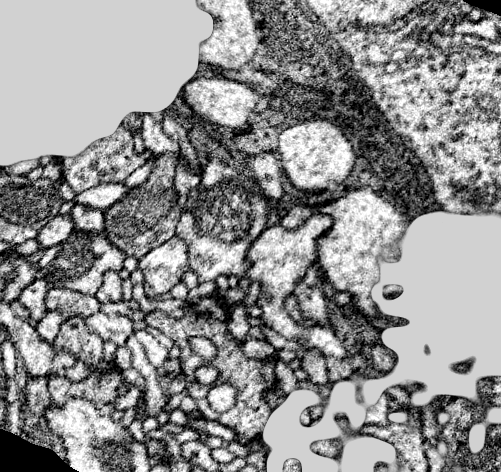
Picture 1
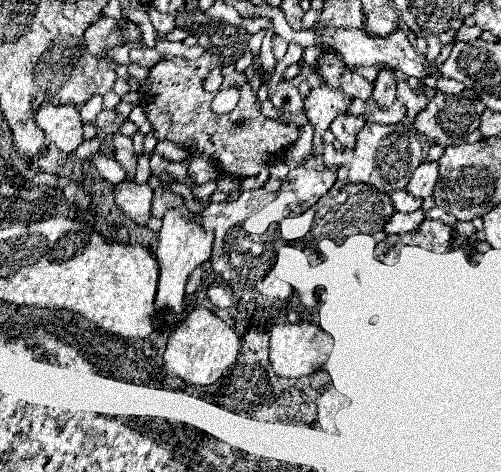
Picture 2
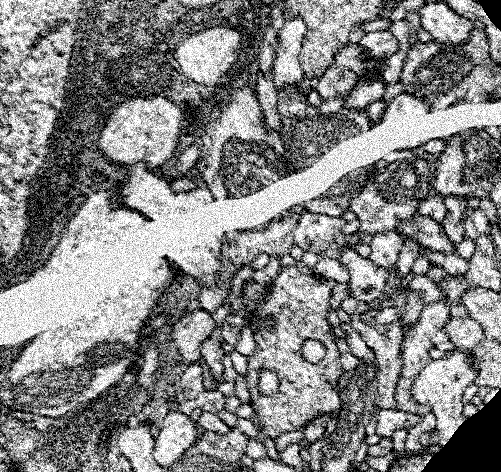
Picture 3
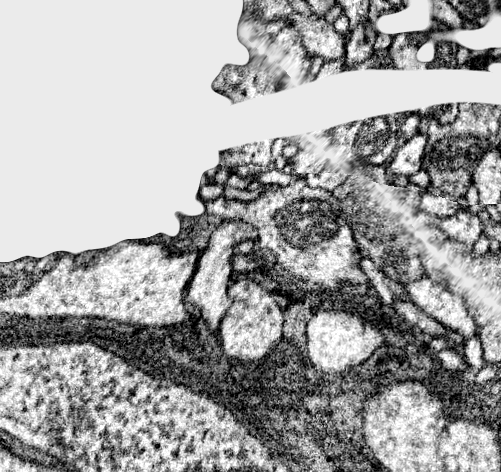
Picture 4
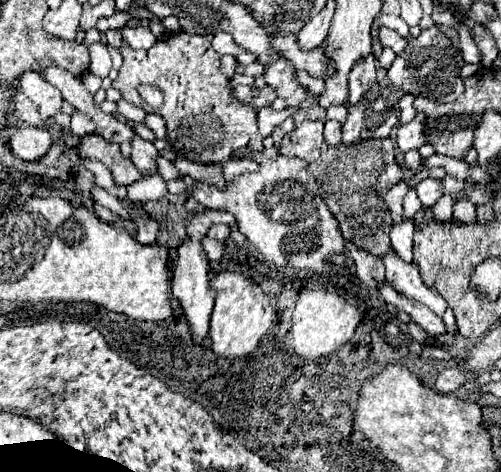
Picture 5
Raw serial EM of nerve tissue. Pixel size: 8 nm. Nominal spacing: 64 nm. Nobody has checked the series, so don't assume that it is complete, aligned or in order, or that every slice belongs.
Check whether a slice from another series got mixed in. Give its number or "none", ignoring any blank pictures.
none

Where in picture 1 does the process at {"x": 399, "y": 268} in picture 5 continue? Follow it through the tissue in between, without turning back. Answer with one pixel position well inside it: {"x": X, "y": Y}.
{"x": 156, "y": 140}

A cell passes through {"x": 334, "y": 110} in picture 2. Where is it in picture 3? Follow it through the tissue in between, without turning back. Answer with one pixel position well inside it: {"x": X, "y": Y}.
{"x": 366, "y": 282}

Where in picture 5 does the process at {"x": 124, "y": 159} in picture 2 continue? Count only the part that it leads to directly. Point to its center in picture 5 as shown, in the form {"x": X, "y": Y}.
{"x": 145, "y": 155}

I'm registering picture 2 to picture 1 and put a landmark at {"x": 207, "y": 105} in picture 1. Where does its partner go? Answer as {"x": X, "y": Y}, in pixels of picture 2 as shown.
{"x": 310, "y": 331}

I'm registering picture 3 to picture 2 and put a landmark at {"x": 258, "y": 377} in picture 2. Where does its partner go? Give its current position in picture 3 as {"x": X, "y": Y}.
{"x": 166, "y": 70}

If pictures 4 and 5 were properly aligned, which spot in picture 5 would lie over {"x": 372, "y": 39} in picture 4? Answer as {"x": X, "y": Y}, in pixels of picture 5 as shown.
{"x": 373, "y": 58}

